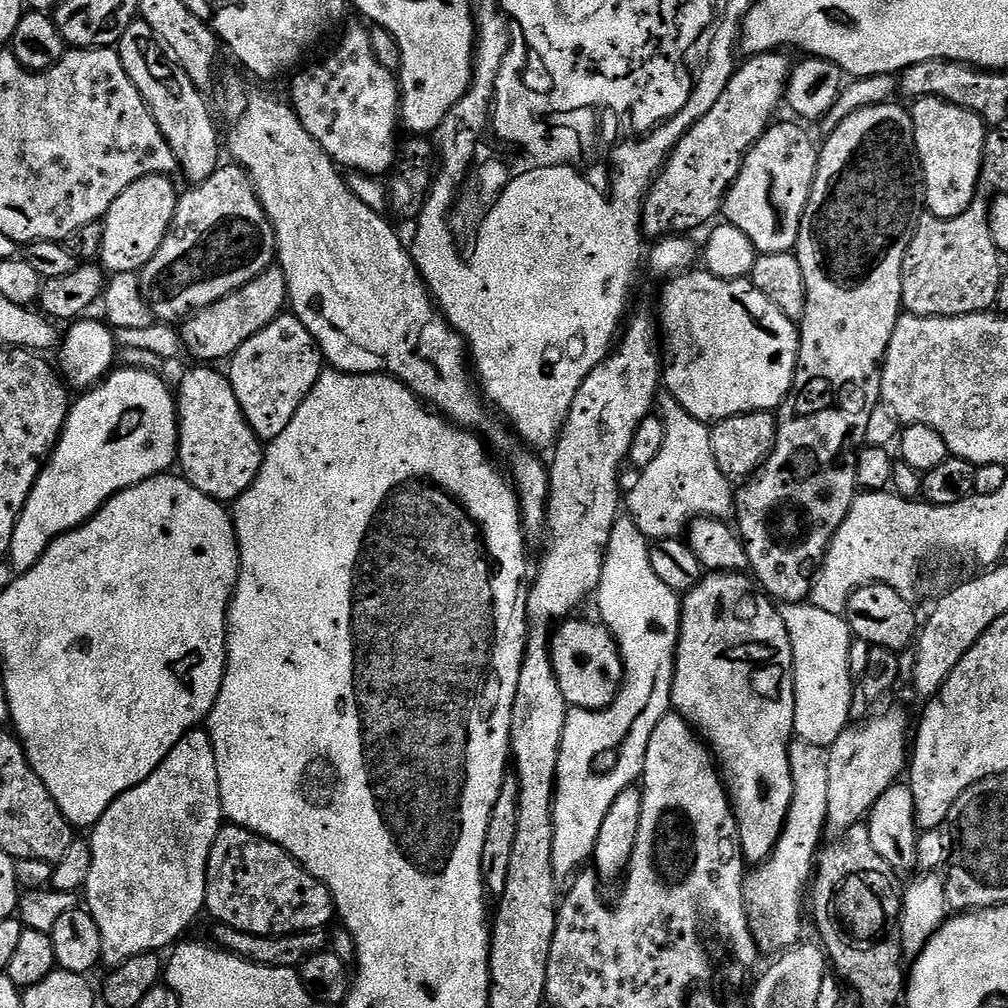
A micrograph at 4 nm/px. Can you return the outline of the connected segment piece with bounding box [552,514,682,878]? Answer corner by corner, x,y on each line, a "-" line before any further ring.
627,514
617,516
610,530
610,542
604,551
604,565
600,587
595,589
594,601
600,607
599,619
605,628
617,638
636,636
636,640
623,641
622,655
626,669
626,683
616,695
616,701
609,708
598,712
573,708
568,713
556,767
556,795
552,802
552,871
557,877
568,878
581,871
584,863
589,863
594,846
598,842
598,830
602,830
602,821
614,798
622,790
633,787
644,775
646,746
650,746
650,734
654,726
672,707
672,679
676,673
676,647
680,641
680,606
681,597
658,574
650,562
650,541
648,537
634,526
632,517

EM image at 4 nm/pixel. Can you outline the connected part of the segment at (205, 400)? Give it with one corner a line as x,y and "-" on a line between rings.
212,366
196,367
200,368
190,369
181,378
180,392
178,388
175,393
180,426
178,468
202,494
221,502
235,502
258,478
265,445
246,422
227,375
215,372

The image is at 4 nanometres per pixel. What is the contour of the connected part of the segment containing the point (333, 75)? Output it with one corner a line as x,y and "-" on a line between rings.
352,24
345,30
340,45
321,64
301,67
291,77
290,107
302,122
306,134
310,134
310,138
314,138
314,142
318,142
318,146
322,146
324,153
341,169
380,178
391,173
398,155
396,128
400,124
400,86
393,69
391,72
376,57
372,49
372,36
363,28
365,25
360,24

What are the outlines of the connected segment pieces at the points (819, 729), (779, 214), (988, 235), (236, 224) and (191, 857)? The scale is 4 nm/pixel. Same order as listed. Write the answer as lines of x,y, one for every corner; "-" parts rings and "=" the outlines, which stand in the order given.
805,602
779,607
790,634
795,674
795,735
814,745
831,747
851,719
854,678
850,676
851,628
847,619
=
776,122
760,135
756,145
745,154
738,178
724,197
723,219
742,230
742,234
750,238
750,242
760,254
792,252
795,249
802,214
806,210
806,202
810,198
810,190
816,177
817,145
812,145
811,138
799,128
799,123
796,124
=
978,194
972,205
962,214
943,220
931,214
919,217
912,233
912,241
904,255
902,266
902,308
909,316
969,316
989,311
996,304
1000,289
1000,260
992,231
988,225
989,197
=
228,162
219,166
205,181
191,185
188,190
177,199
172,230
166,234
162,246
158,246
158,254
138,273
146,306
157,321
173,326
187,320
197,310
226,298
258,273
273,267
276,260
276,231
256,197
256,187
239,164
=
204,730
185,734
150,778
126,790
126,794
117,798
106,814
102,814
90,832
92,861
82,896
88,899
86,910
94,918
102,938
100,959
105,969
117,968
138,954
159,953
160,948
175,945
199,918
200,912
202,916
210,846
214,846
214,838
224,823
218,766
212,743

